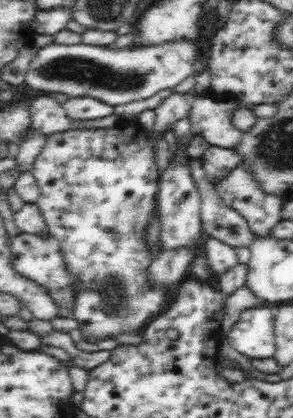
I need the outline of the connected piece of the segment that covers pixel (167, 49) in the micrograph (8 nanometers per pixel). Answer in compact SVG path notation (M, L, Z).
M186 39L152 47L128 46L124 49L53 42L34 55L25 74L25 85L45 94L64 93L68 97L93 97L111 106L126 105L180 85L192 73L196 58L204 54L199 43Z

